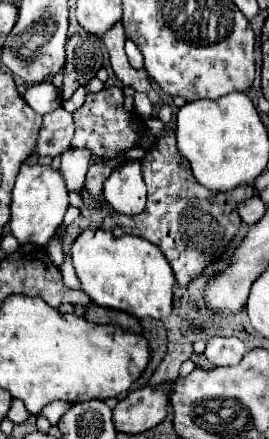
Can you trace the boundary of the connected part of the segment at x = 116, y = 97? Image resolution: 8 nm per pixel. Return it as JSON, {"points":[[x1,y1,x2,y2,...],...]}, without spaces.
{"points":[[109,87,99,93,87,95,85,103,73,113,73,119,75,119,75,137,73,137,71,145,73,147,89,147,95,153,95,157,91,159,89,171,87,171,85,187,95,197,103,199,103,195,101,195,103,181,109,177,109,173,115,167,121,165,119,161,115,161,115,155,137,145,137,141,143,133,143,123,137,123,135,117,123,109,123,89,119,89,119,87]]}

